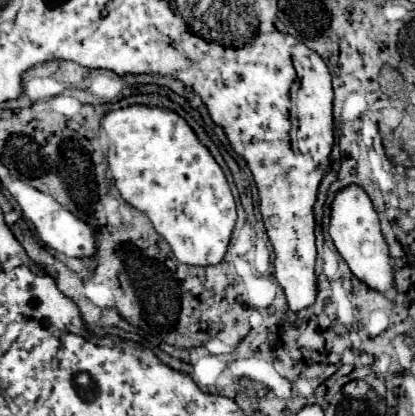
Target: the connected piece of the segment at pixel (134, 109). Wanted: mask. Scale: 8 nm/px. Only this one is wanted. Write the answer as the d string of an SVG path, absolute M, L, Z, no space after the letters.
M132 104L126 108L106 112L100 124L104 134L112 142L112 146L106 152L106 158L122 198L150 218L156 232L164 236L164 240L170 244L178 262L188 266L220 264L236 224L236 202L222 168L218 166L210 150L198 140L198 136L186 124L186 120L168 108Z

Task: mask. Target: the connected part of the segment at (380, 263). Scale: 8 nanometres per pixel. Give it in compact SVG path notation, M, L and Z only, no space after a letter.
M348 186L340 190L332 204L332 220L330 220L330 236L340 252L340 256L346 260L350 270L356 278L360 278L364 284L378 292L388 292L394 288L394 272L390 266L390 254L388 244L380 232L380 220L378 214L368 198L368 194L358 186Z

